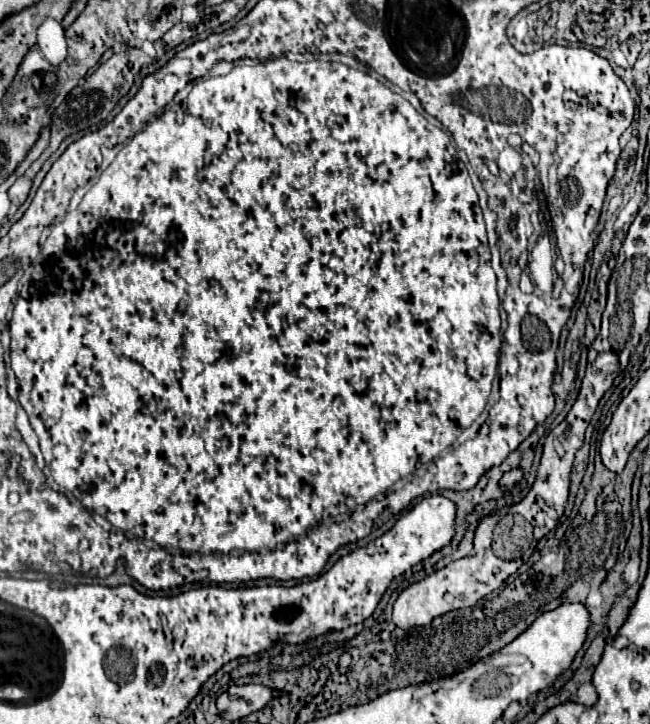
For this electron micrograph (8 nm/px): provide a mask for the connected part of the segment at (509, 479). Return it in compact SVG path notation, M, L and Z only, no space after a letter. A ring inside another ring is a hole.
M511 469L511 471L507 471L507 473L501 477L499 483L501 483L503 489L511 489L511 487L521 479L521 475L523 475L521 469Z

